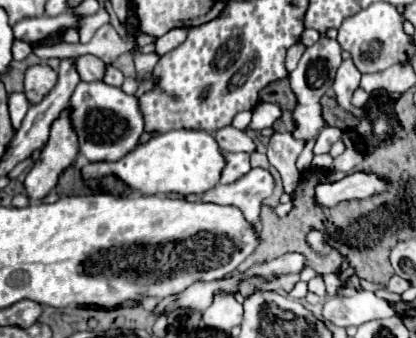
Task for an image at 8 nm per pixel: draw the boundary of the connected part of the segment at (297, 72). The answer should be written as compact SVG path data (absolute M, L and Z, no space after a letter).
M322 37L320 41L316 41L312 47L308 47L298 63L298 67L290 73L290 87L294 91L296 97L296 107L292 111L292 119L296 123L296 129L292 131L294 139L302 139L302 141L312 141L318 137L318 133L326 127L326 121L322 117L322 95L332 87L334 83L334 75L338 65L342 63L340 57L342 49L340 43L336 39L330 37Z

